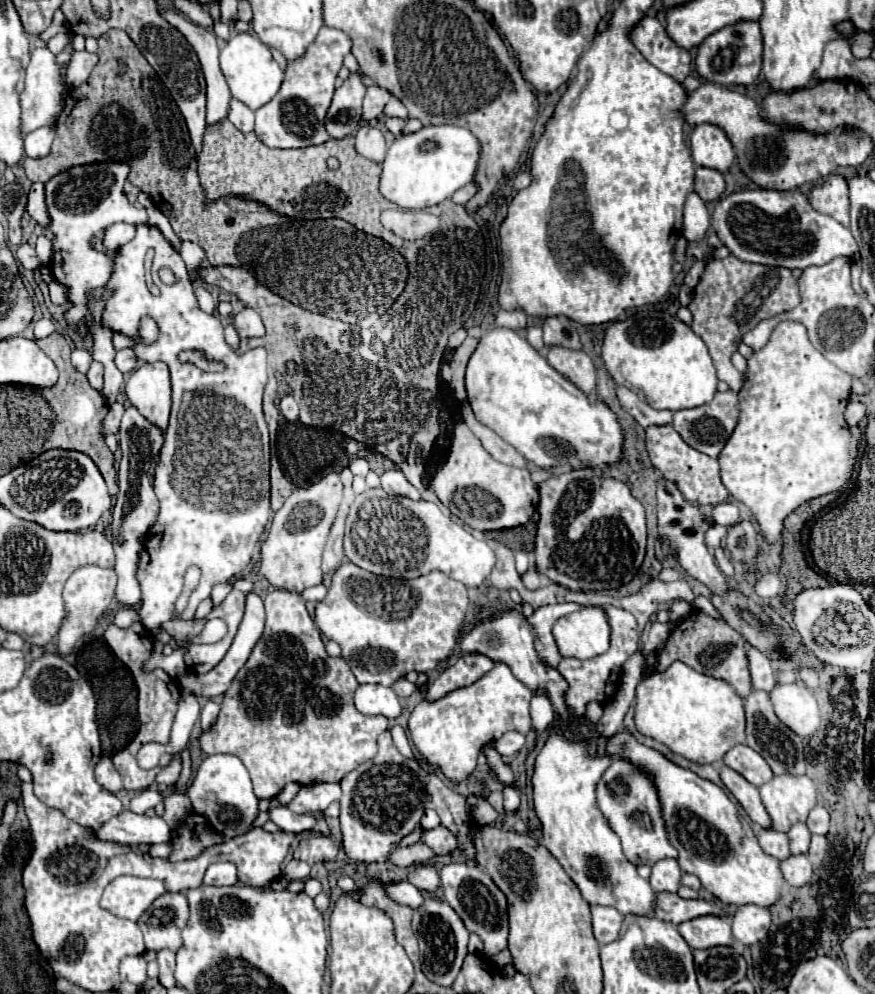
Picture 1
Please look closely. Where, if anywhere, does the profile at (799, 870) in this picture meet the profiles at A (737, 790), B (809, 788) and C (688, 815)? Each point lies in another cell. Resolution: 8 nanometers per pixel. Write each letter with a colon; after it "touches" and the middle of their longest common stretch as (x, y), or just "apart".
A: apart
B: apart
C: touches (781, 873)

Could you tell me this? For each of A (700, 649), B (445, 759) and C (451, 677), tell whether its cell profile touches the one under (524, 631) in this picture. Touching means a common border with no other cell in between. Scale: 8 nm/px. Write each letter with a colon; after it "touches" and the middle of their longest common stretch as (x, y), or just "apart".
A: apart
B: touches (514, 674)
C: touches (480, 653)

